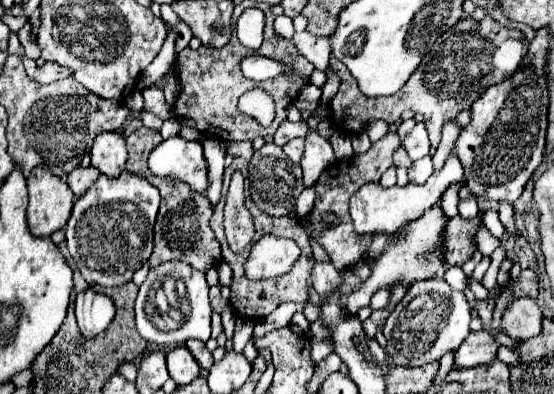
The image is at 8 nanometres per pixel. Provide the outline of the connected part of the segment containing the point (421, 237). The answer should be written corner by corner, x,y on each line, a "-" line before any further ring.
440,203
432,207
432,211
426,211
416,223
410,223
410,227
404,231
400,241
390,243
388,249
382,253
380,259
372,265
372,275
366,279
360,289
356,289
352,295
344,297
344,307
348,307
350,313
356,313
360,307
370,305
370,297
374,291
382,287
390,287
392,283
414,283
420,279
430,279
434,275
442,275
442,229
444,229
446,217
440,209

